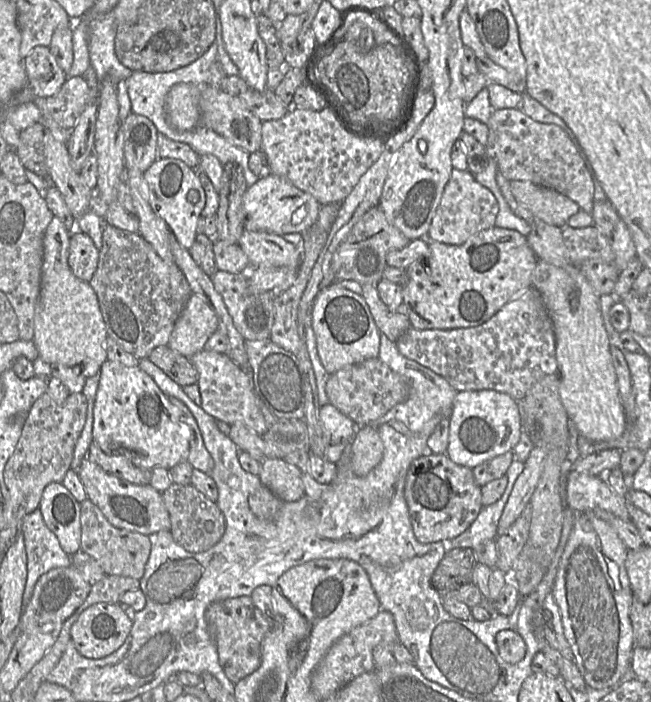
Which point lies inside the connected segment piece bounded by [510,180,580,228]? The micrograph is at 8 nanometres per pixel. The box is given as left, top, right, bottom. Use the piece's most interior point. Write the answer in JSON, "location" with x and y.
{"location":[548,205]}

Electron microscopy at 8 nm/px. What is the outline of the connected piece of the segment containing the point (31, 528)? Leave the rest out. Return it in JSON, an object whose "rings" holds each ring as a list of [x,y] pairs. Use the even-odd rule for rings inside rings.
{"rings":[[[39,509],[27,514],[21,524],[27,555],[27,580],[23,609],[30,600],[38,579],[54,568],[72,566],[71,557],[61,548],[56,535],[46,526]]]}

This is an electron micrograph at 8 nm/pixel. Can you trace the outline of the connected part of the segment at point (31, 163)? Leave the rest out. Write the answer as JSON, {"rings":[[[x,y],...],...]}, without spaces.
{"rings":[[[35,123],[20,132],[19,142],[15,149],[21,163],[27,171],[49,178],[44,146],[45,128],[42,123]]]}

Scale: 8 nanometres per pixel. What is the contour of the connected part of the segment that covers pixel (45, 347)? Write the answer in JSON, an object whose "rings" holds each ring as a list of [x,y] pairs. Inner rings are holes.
{"rings":[[[54,217],[43,238],[41,290],[34,315],[33,342],[46,363],[65,365],[85,378],[91,378],[99,374],[102,364],[107,361],[105,341],[108,334],[96,292],[89,282],[77,278],[68,264],[70,237],[71,232],[64,223]]]}

